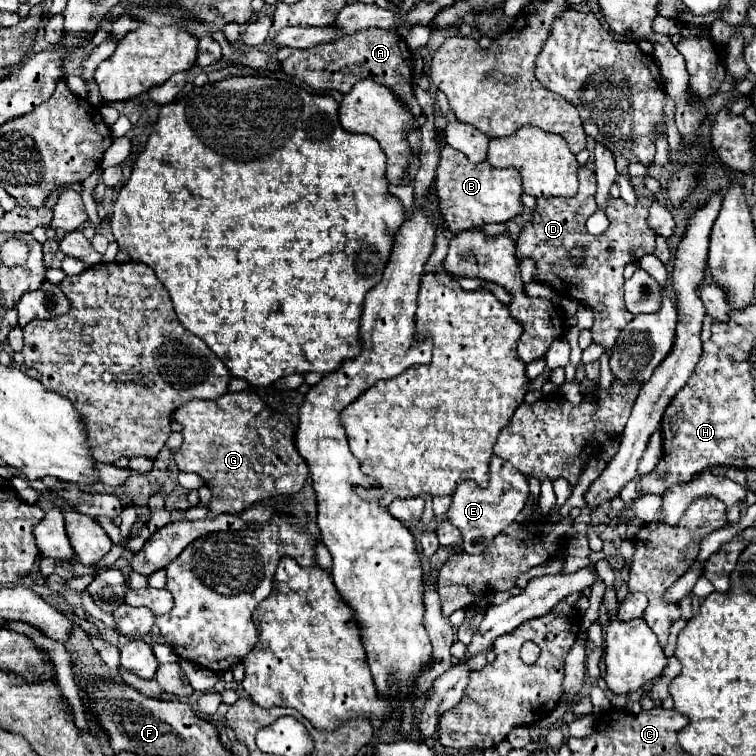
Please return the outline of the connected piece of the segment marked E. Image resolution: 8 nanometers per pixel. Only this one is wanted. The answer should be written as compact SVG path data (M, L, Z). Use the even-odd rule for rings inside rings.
M492 456L488 488L478 488L470 480L462 482L452 494L452 506L448 508L446 516L448 516L448 522L452 522L464 538L462 548L468 554L482 554L488 548L488 544L494 540L494 536L500 534L506 526L510 526L516 520L518 512L526 506L526 502L528 502L526 476L520 470L516 470L510 462L498 456Z

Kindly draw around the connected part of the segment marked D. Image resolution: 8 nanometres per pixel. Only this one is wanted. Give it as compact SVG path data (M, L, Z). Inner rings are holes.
M580 166L578 182L580 188L574 198L540 196L536 200L532 220L522 226L522 232L516 240L516 260L520 264L524 258L532 258L536 262L538 282L546 282L558 294L590 306L594 310L594 324L590 328L592 338L596 344L602 344L606 350L610 350L624 326L634 318L632 314L628 314L622 300L624 266L638 262L644 254L652 254L656 248L656 234L646 226L648 208L656 200L656 196L638 196L638 204L634 206L626 204L621 198L611 198L606 206L609 227L600 236L592 236L586 230L586 220L598 210L596 176L588 166ZM574 246L582 246L586 250L582 266L576 266L568 260L568 252Z

